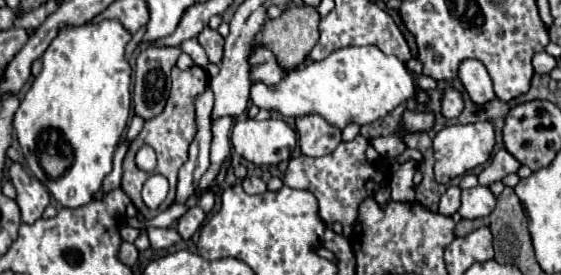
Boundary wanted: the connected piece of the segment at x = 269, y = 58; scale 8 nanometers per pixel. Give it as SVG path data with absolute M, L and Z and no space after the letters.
M257 43L251 49L249 65L251 65L251 83L259 79L259 83L267 83L267 87L275 87L275 83L281 83L281 79L285 77L285 69L275 59L275 53L271 53L263 43Z

